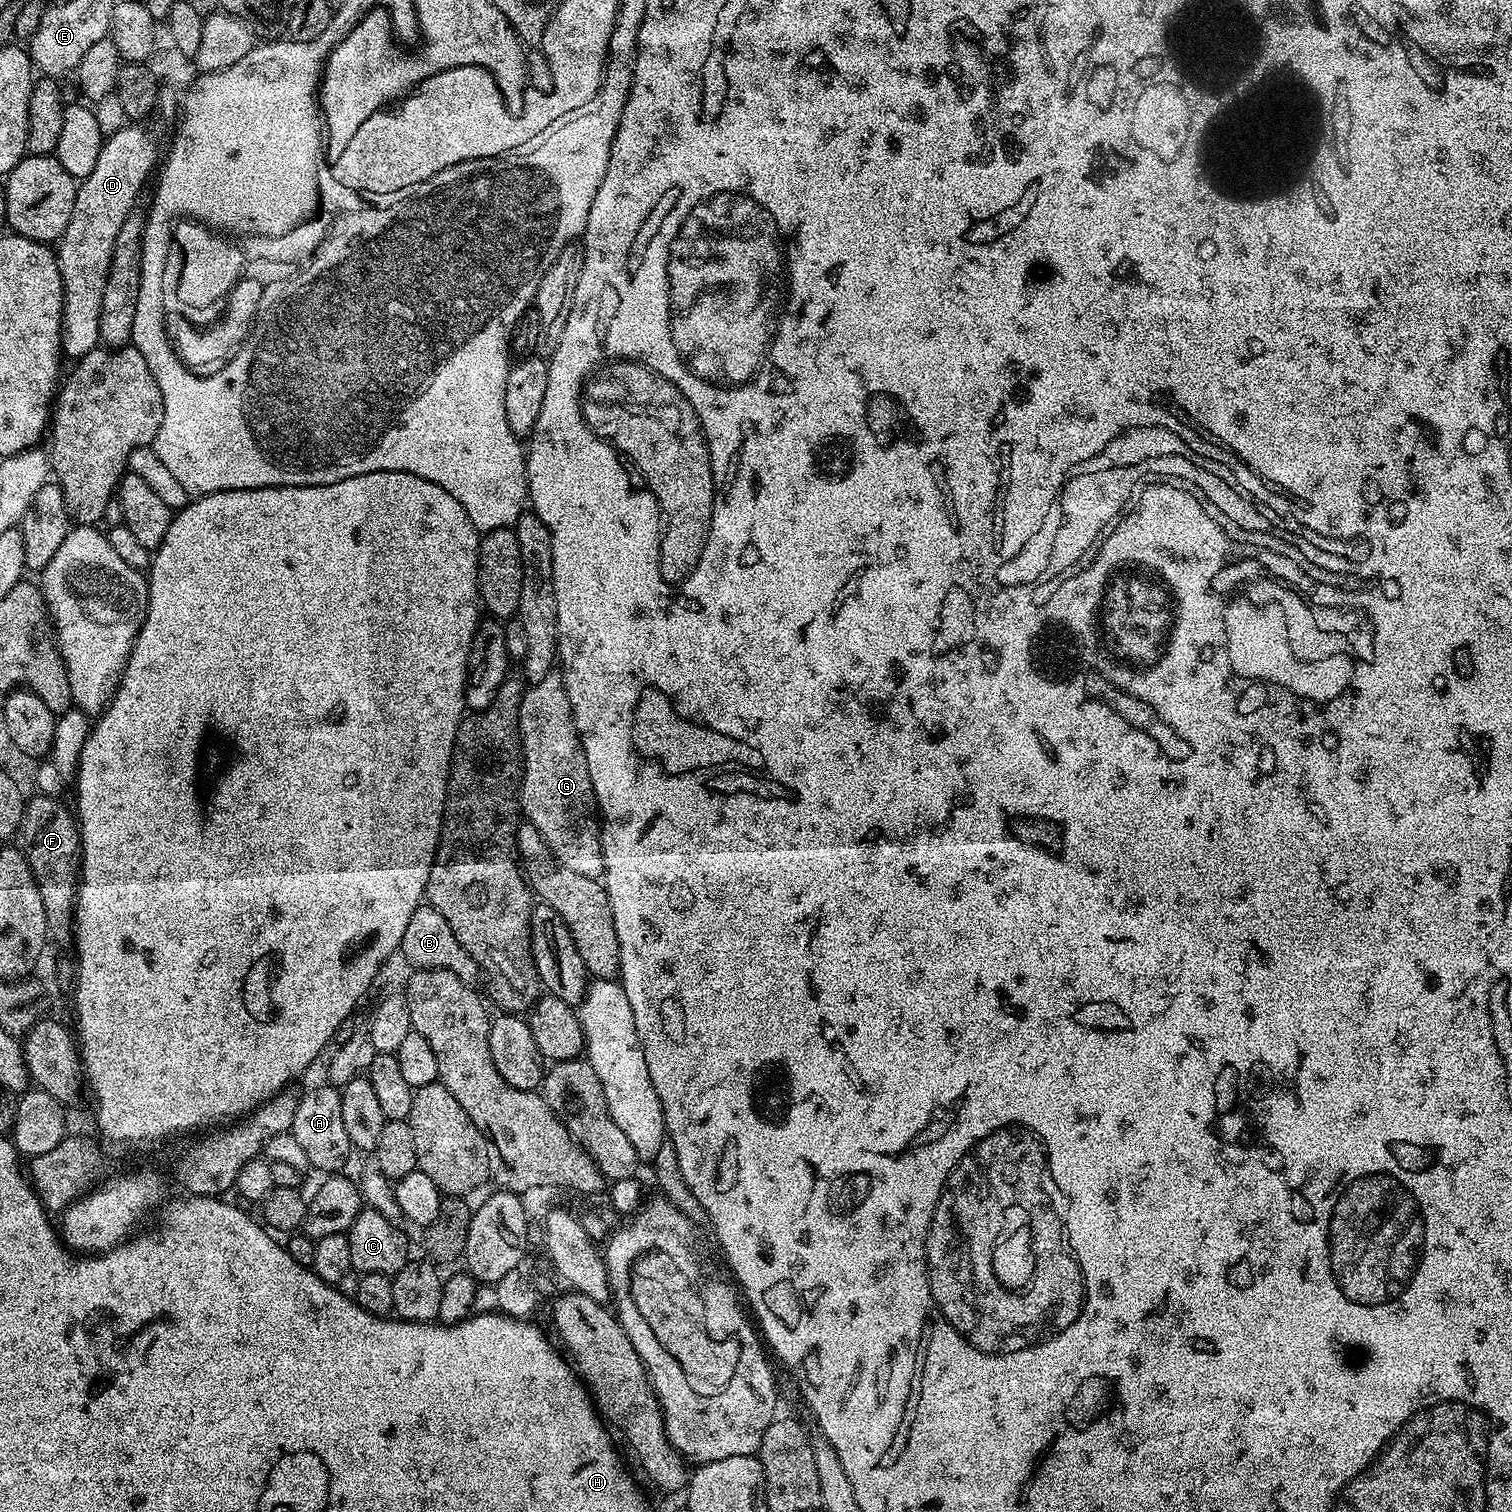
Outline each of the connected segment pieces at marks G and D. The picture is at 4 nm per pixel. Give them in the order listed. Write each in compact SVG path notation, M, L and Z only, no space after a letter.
M550 671L537 684L525 687L520 703L520 747L524 750L524 777L520 779L523 819L542 834L559 867L574 870L574 874L603 877L596 795L559 671Z
M125 126L105 139L98 163L85 180L79 181L70 226L55 249L58 270L64 287L64 309L60 323L60 350L65 357L90 354L100 344L98 318L102 314L102 294L106 294L106 274L114 250L114 238L122 222L137 207L136 199L158 164L156 140L144 126Z

